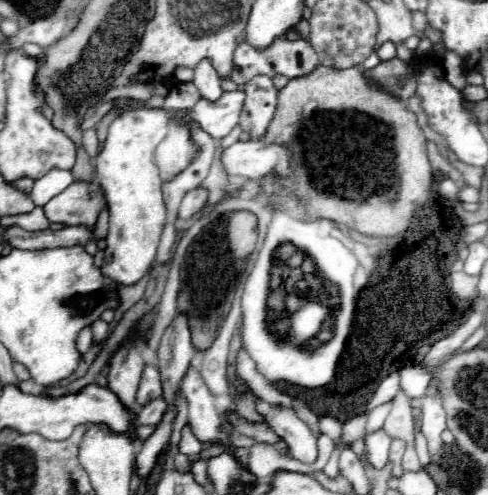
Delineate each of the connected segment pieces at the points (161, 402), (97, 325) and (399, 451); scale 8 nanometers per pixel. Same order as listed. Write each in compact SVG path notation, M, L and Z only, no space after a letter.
M157 397L137 413L137 423L139 425L157 425L163 419L165 411L167 411L167 401L163 397Z
M97 319L91 325L91 329L93 329L93 345L99 345L109 335L109 325L105 321L101 321L101 319Z
M395 439L393 445L391 445L391 463L393 463L393 475L395 477L401 477L403 475L403 469L401 469L401 457L403 457L403 451L405 451L405 441L399 441Z

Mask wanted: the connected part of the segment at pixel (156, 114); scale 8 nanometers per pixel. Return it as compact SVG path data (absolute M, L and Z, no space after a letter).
M243 91L223 93L217 101L199 99L193 109L131 109L121 113L107 131L103 149L95 155L95 173L109 205L109 233L101 271L119 285L137 283L155 263L159 237L167 209L161 187L197 157L199 147L191 137L191 125L199 125L215 139L223 139L237 123L243 109Z

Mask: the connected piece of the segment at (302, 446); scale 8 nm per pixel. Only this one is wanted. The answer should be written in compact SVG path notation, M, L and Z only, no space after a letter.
M255 399L255 409L263 415L263 423L273 429L289 445L291 455L303 463L313 463L317 455L315 435L309 431L309 425L301 421L291 407L271 405L263 399Z

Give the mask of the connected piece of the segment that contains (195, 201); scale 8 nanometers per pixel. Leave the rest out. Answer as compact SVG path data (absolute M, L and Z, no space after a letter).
M193 189L193 191L189 191L189 193L183 197L183 201L181 201L179 217L181 217L181 219L191 219L191 217L195 217L195 215L203 209L205 201L207 201L207 191L205 191L205 189Z

